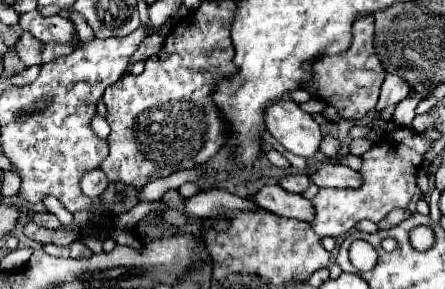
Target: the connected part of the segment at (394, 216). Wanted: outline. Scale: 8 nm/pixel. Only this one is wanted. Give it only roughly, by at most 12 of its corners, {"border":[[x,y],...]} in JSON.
{"border":[[393,209],[379,229],[389,229],[411,215],[409,209]]}

